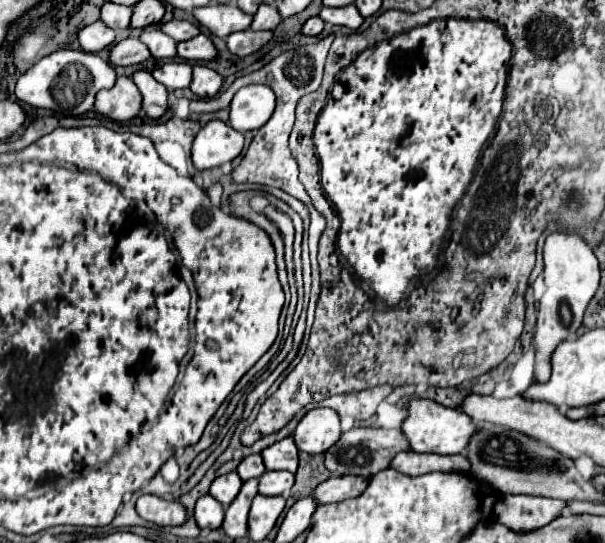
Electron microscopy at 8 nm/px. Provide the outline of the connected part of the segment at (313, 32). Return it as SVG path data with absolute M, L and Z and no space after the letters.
M313 16L313 18L309 18L309 20L305 22L305 26L303 26L301 32L307 34L307 36L317 36L317 34L321 34L323 26L325 26L325 22L323 22L319 16Z

